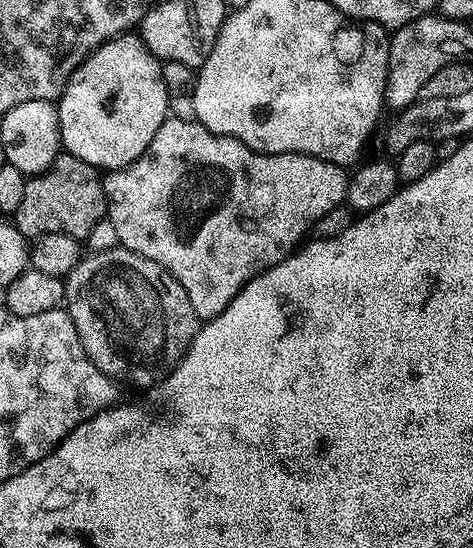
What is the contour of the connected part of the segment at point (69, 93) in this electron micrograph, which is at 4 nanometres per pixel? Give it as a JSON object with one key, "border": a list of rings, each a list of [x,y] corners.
{"border":[[[133,32],[113,37],[84,58],[56,102],[62,149],[76,155],[76,159],[84,159],[84,163],[92,163],[99,171],[122,169],[128,163],[140,159],[148,143],[152,143],[152,135],[160,131],[170,111],[168,91],[164,91],[162,66],[163,62],[154,57],[152,51],[148,51],[141,36]]]}

